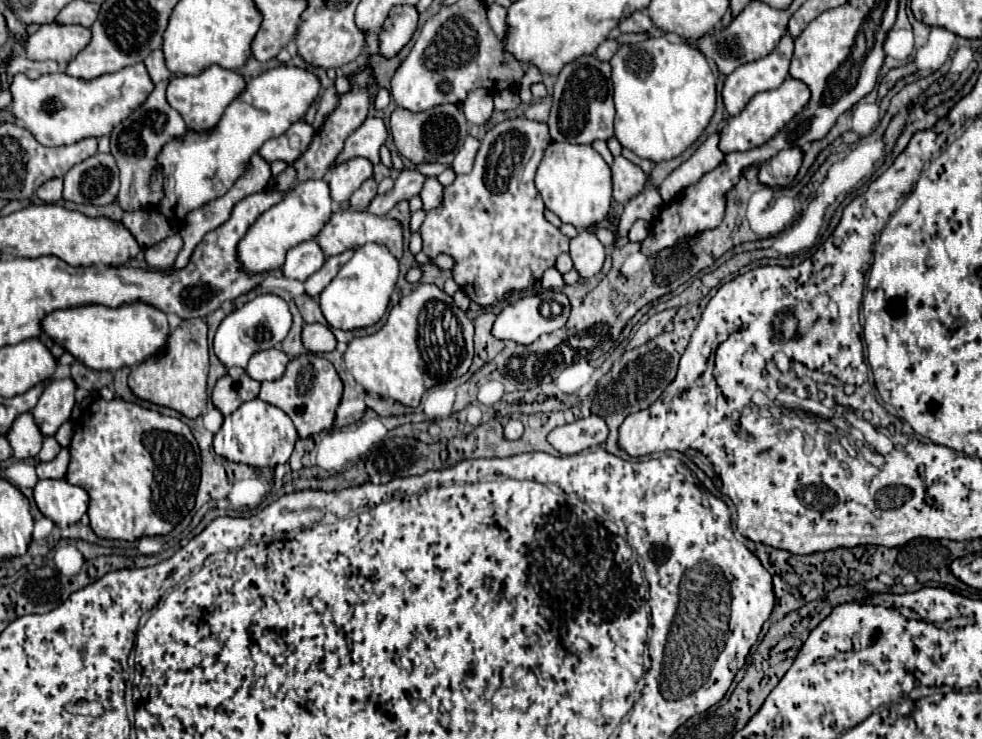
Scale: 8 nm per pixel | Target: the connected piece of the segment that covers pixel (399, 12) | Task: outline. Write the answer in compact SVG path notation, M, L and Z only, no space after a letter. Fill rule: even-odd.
M395 7L391 11L389 19L385 21L381 33L379 33L379 53L385 57L393 57L401 51L401 47L411 39L415 27L417 27L419 13L415 7Z

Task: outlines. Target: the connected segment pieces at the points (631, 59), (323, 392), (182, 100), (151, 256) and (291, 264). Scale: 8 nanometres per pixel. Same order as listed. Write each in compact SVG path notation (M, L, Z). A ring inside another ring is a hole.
M665 35L651 37L635 45L621 45L611 57L611 79L613 79L613 103L617 109L615 115L615 137L619 143L643 159L653 163L673 159L681 155L707 127L709 119L715 113L715 77L701 51L689 43L671 43Z
M303 353L289 361L285 375L281 379L261 383L259 399L283 409L297 427L299 437L307 439L323 429L331 429L337 405L341 401L341 393L343 393L343 383L335 367L327 359L315 353Z
M211 65L201 75L173 75L167 85L167 103L181 113L187 127L193 131L209 131L235 95L243 91L243 83L243 77L239 77L235 71Z
M171 235L171 237L163 239L161 243L145 249L145 259L151 267L163 271L163 269L173 265L173 261L175 261L177 253L181 251L181 247L183 247L181 235Z
M311 239L311 241L303 241L287 251L287 259L285 259L285 265L281 267L281 271L287 279L305 281L323 263L325 263L325 255L319 249L317 241Z

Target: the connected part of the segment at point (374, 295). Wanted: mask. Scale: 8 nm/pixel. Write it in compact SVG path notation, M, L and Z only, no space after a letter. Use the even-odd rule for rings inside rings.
M379 243L361 245L355 255L339 269L337 277L321 291L319 305L327 323L335 329L351 331L377 323L389 303L399 275L399 265L393 253Z

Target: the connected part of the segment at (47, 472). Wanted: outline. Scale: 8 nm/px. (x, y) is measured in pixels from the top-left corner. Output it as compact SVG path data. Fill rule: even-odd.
M61 449L61 453L51 461L51 463L39 463L37 465L37 475L39 479L63 479L69 463L69 451Z

